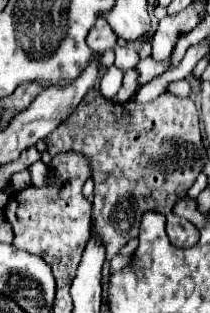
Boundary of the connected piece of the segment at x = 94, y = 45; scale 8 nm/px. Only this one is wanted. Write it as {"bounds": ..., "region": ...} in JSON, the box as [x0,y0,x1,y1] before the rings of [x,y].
{"bounds":[87,19,117,55],"region":[[[97,19],[97,25],[95,25],[93,33],[89,33],[87,41],[89,41],[89,47],[101,55],[117,45],[117,35],[105,19]]]}

